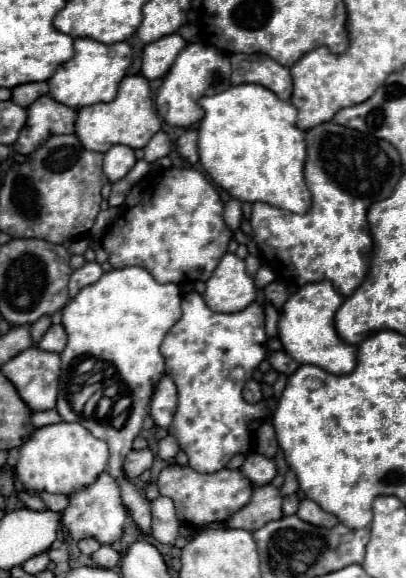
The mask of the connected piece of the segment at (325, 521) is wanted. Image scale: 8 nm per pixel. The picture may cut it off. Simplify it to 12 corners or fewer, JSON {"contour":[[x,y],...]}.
{"contour":[[301,500],[297,516],[319,528],[339,524],[313,500]]}

